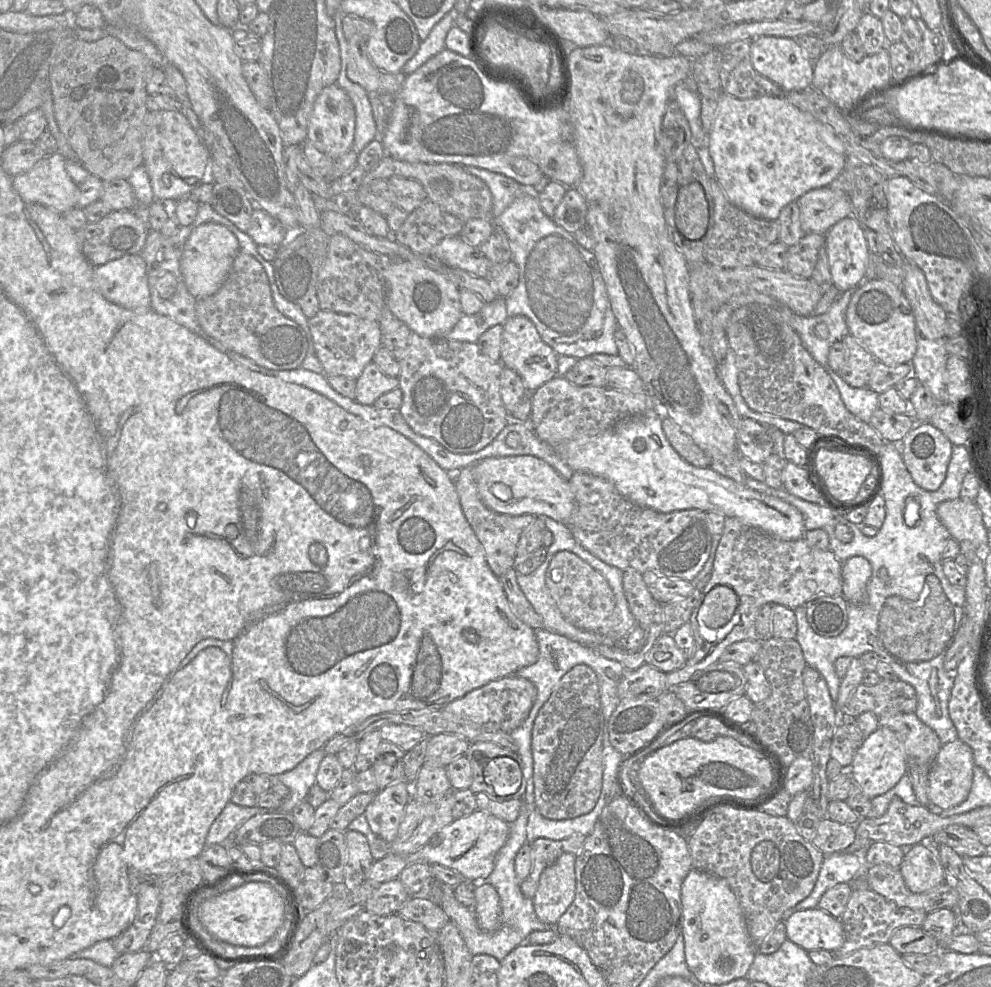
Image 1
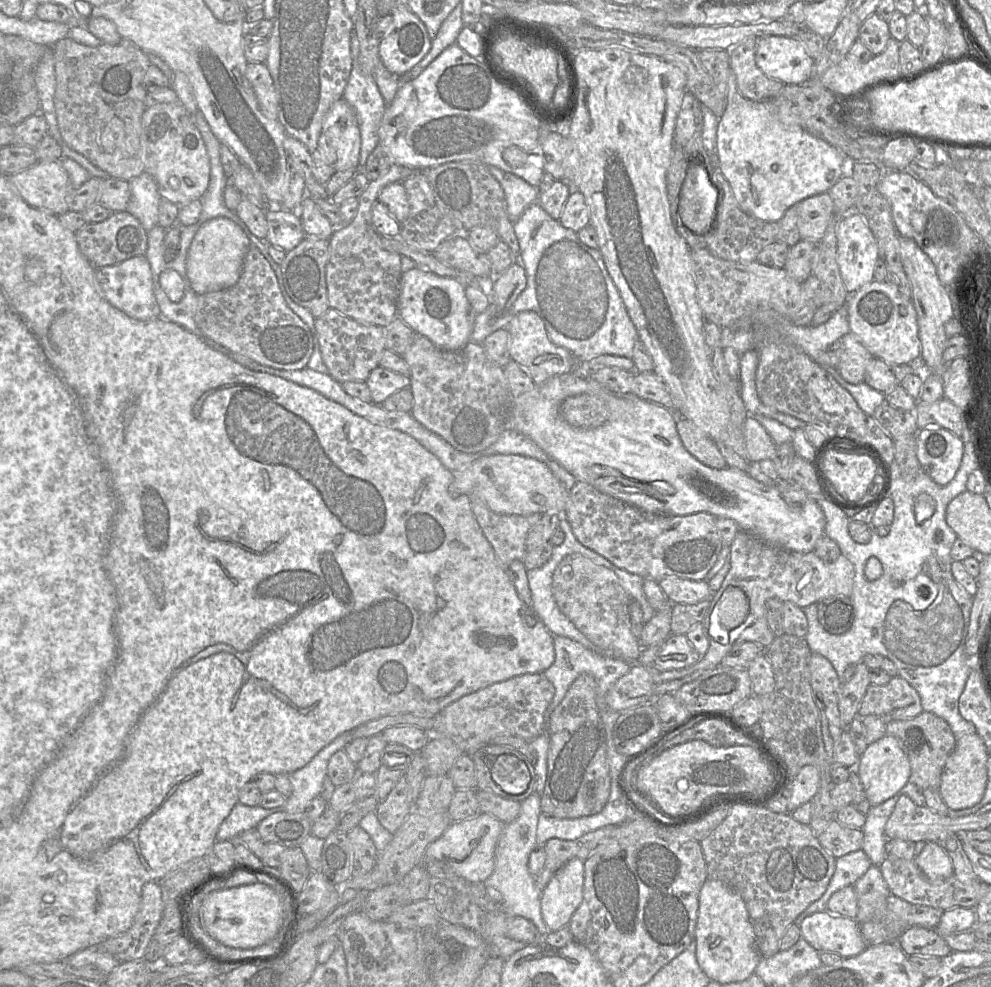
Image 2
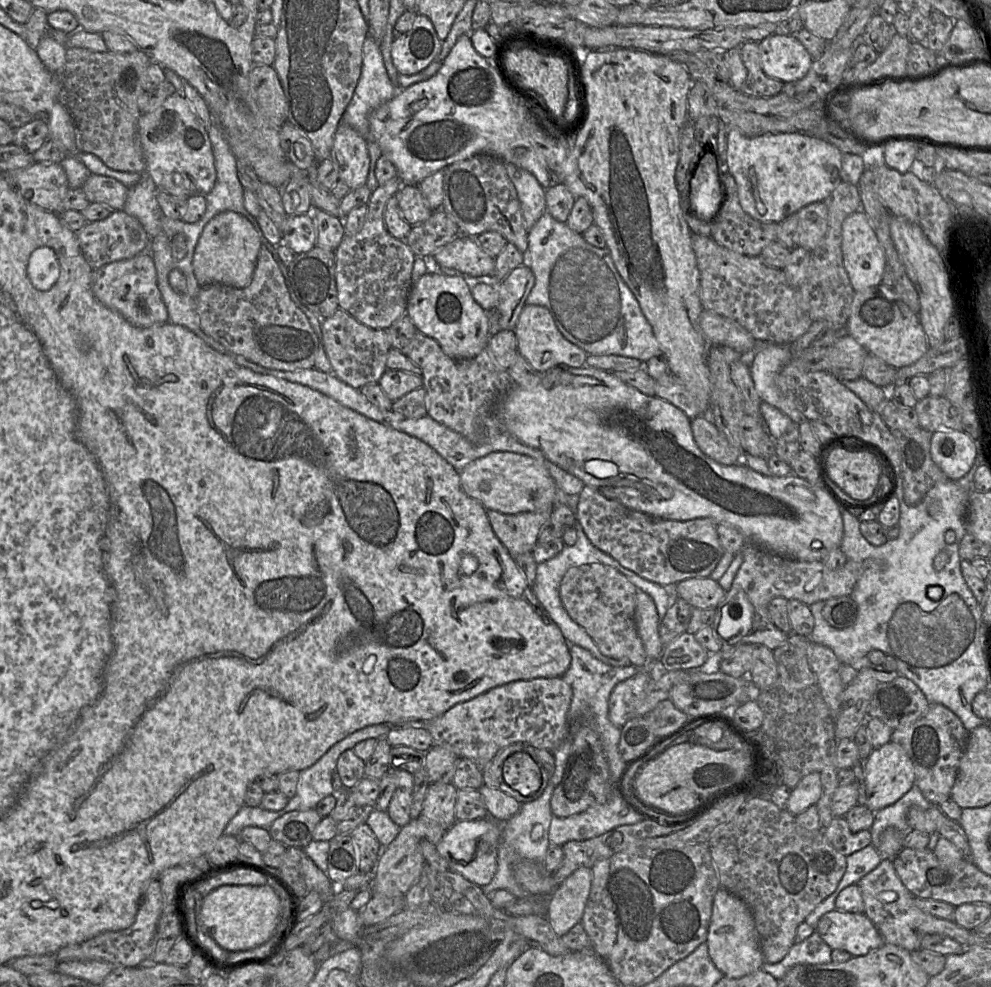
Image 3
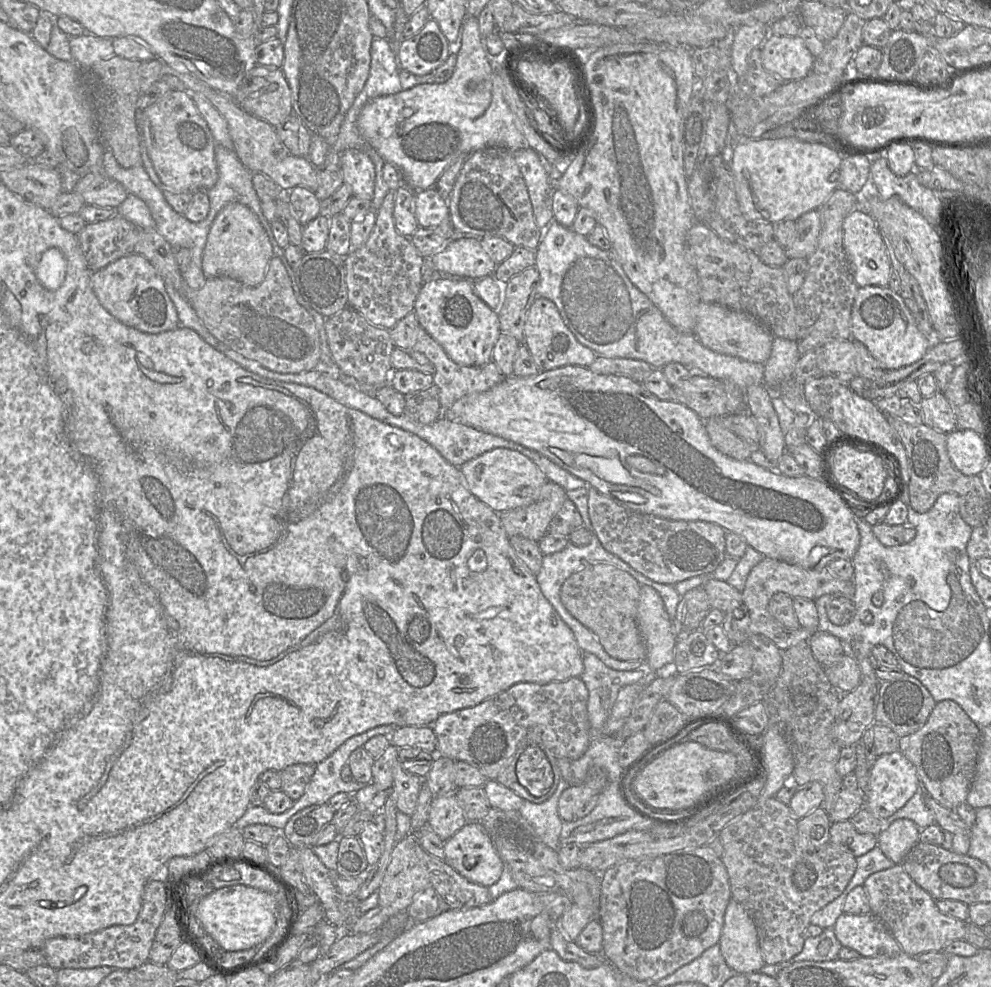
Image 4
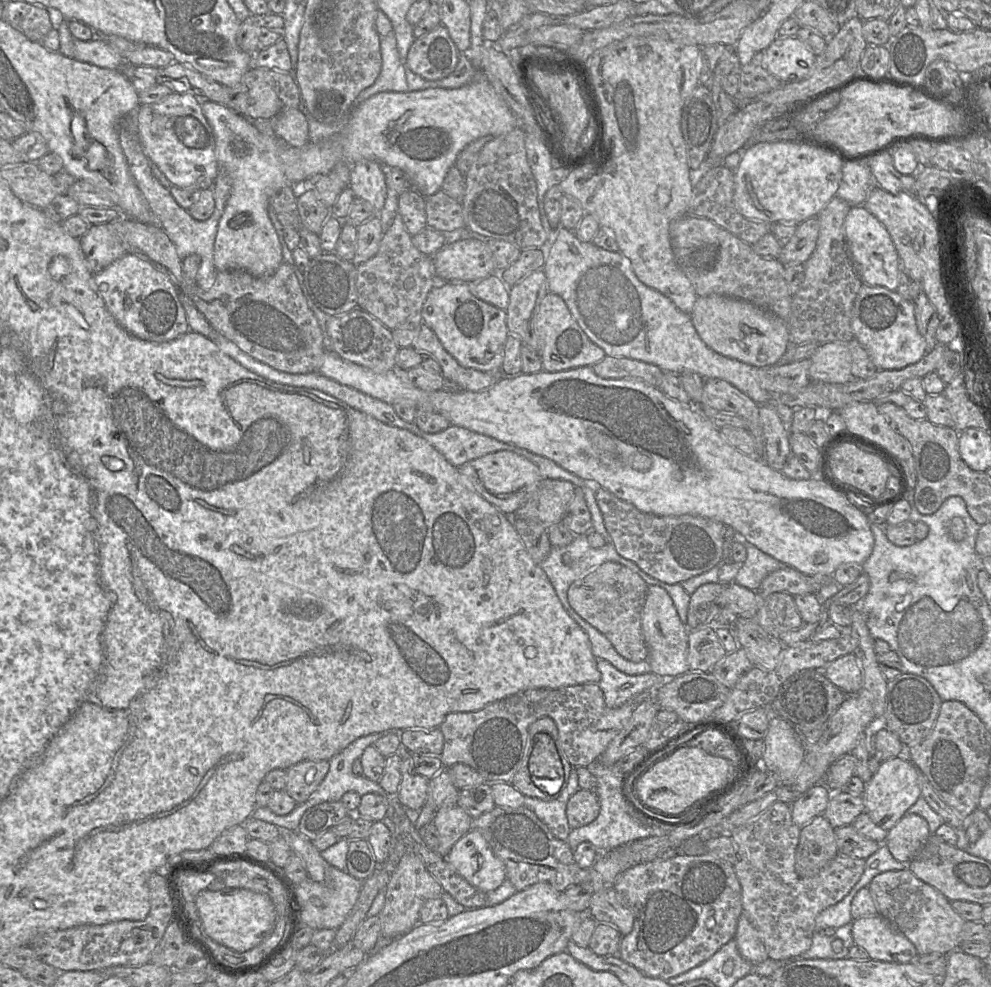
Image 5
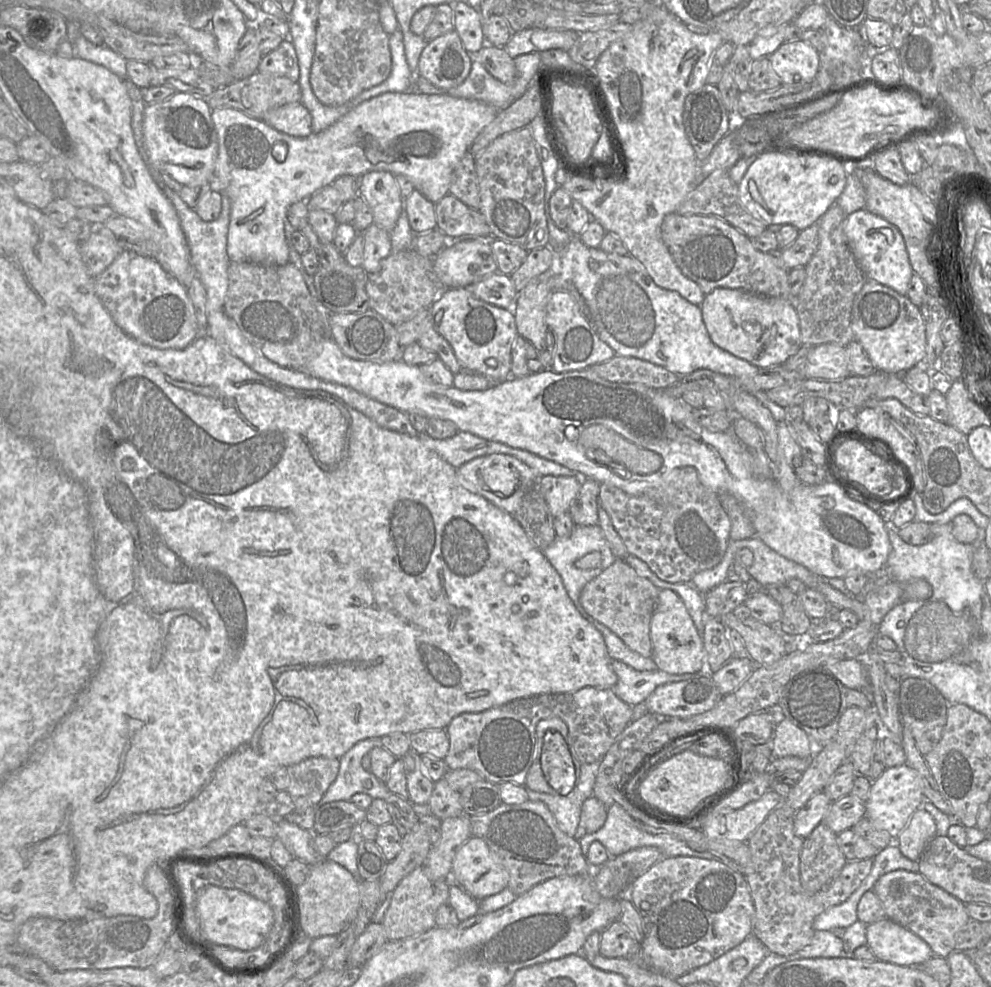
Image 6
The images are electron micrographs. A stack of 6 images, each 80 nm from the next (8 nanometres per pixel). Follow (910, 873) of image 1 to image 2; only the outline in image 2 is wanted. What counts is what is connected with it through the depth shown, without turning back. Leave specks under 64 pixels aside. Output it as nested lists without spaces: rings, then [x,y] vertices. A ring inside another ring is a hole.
[[[938,842],[916,843],[914,861],[931,881],[943,881],[953,875],[952,861]]]

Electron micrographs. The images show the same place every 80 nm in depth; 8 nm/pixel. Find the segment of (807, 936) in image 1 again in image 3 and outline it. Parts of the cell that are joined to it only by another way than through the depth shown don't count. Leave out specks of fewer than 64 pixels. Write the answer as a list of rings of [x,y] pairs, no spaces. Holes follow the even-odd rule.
[[[833,910],[824,914],[814,928],[832,950],[843,950],[853,957],[864,956],[885,944],[875,925],[863,913]]]

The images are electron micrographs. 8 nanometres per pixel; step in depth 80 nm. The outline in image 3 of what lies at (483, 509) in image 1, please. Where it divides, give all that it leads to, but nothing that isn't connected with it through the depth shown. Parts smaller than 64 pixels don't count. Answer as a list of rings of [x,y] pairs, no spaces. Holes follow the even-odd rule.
[[[553,509],[541,512],[502,514],[487,510],[493,532],[507,548],[512,557],[531,552],[537,544],[537,537],[549,520]]]

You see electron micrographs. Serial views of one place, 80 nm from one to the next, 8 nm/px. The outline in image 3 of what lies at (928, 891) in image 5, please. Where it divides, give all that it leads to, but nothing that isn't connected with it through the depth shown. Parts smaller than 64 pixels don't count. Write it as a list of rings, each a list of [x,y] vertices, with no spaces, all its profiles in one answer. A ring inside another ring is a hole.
[[[883,860],[856,885],[861,891],[864,902],[863,914],[872,921],[885,943],[914,952],[920,950],[923,936],[938,934],[968,946],[969,930],[959,926],[954,921],[936,918],[915,905],[916,897],[902,883],[891,860]]]

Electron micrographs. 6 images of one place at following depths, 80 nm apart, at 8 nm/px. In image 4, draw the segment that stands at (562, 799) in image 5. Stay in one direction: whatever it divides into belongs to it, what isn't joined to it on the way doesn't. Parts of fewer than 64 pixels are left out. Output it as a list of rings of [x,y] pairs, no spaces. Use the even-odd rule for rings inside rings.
[[[561,779],[553,795],[542,803],[525,800],[519,813],[531,824],[536,834],[548,847],[560,848],[560,833],[563,820],[558,813],[558,801],[569,782]]]

